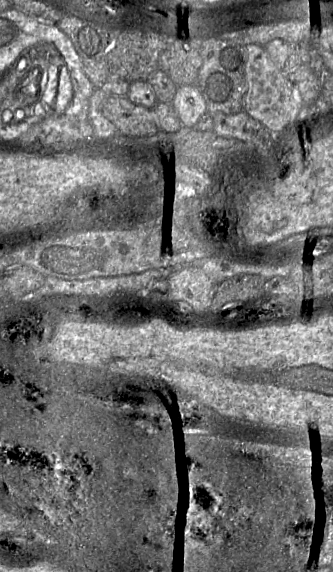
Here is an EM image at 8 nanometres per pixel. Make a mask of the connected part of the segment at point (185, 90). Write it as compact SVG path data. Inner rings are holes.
M195 85L177 86L171 105L179 116L183 127L194 128L207 111L206 101Z

